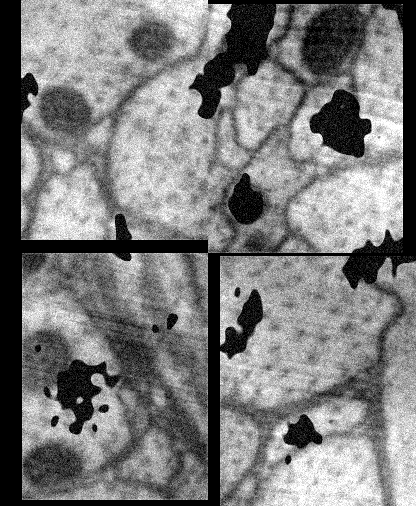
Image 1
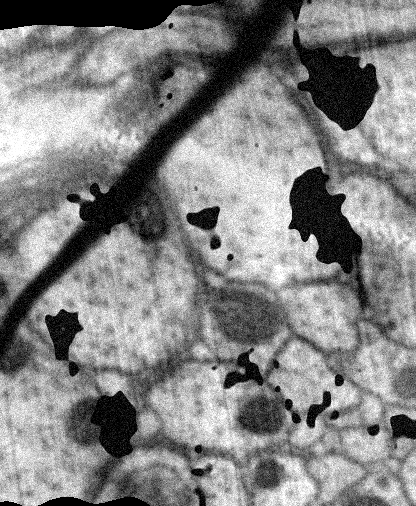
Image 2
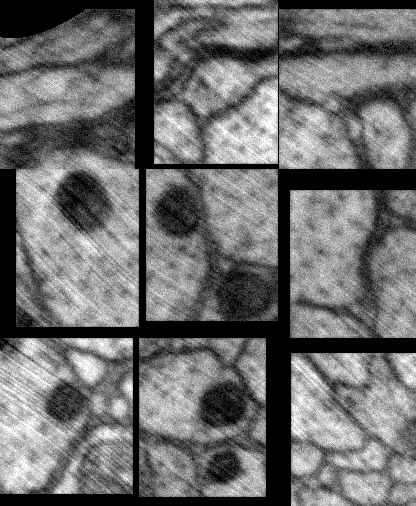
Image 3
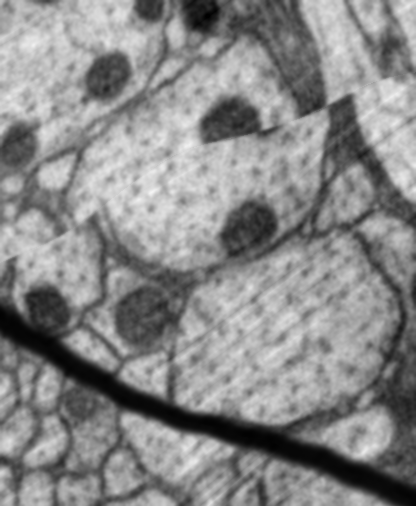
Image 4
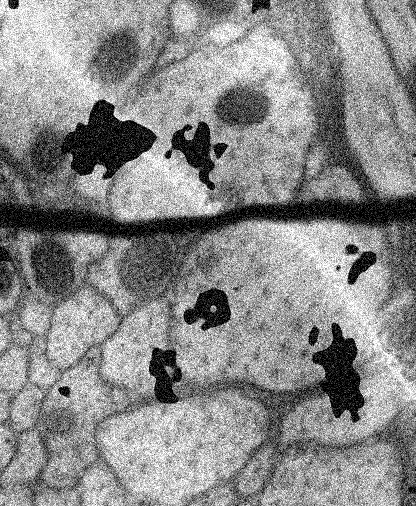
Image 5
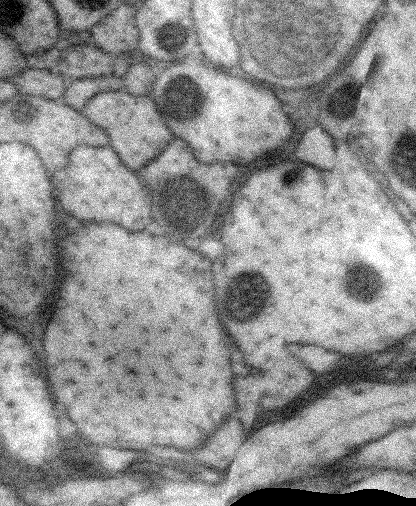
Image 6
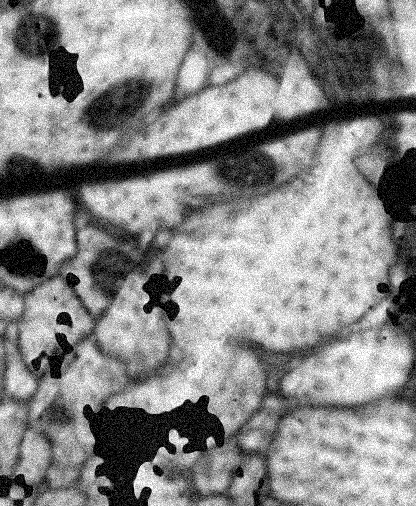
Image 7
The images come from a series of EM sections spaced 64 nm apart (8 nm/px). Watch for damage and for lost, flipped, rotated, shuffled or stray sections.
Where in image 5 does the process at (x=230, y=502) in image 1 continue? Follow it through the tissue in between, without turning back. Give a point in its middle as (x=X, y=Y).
(x=250, y=480)

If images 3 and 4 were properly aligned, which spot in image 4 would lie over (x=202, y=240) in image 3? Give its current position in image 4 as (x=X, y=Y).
(x=211, y=264)

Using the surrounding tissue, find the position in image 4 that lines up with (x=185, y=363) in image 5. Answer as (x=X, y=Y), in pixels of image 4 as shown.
(x=185, y=402)

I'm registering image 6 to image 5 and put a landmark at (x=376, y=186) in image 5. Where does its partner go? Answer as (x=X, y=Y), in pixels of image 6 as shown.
(x=291, y=415)

